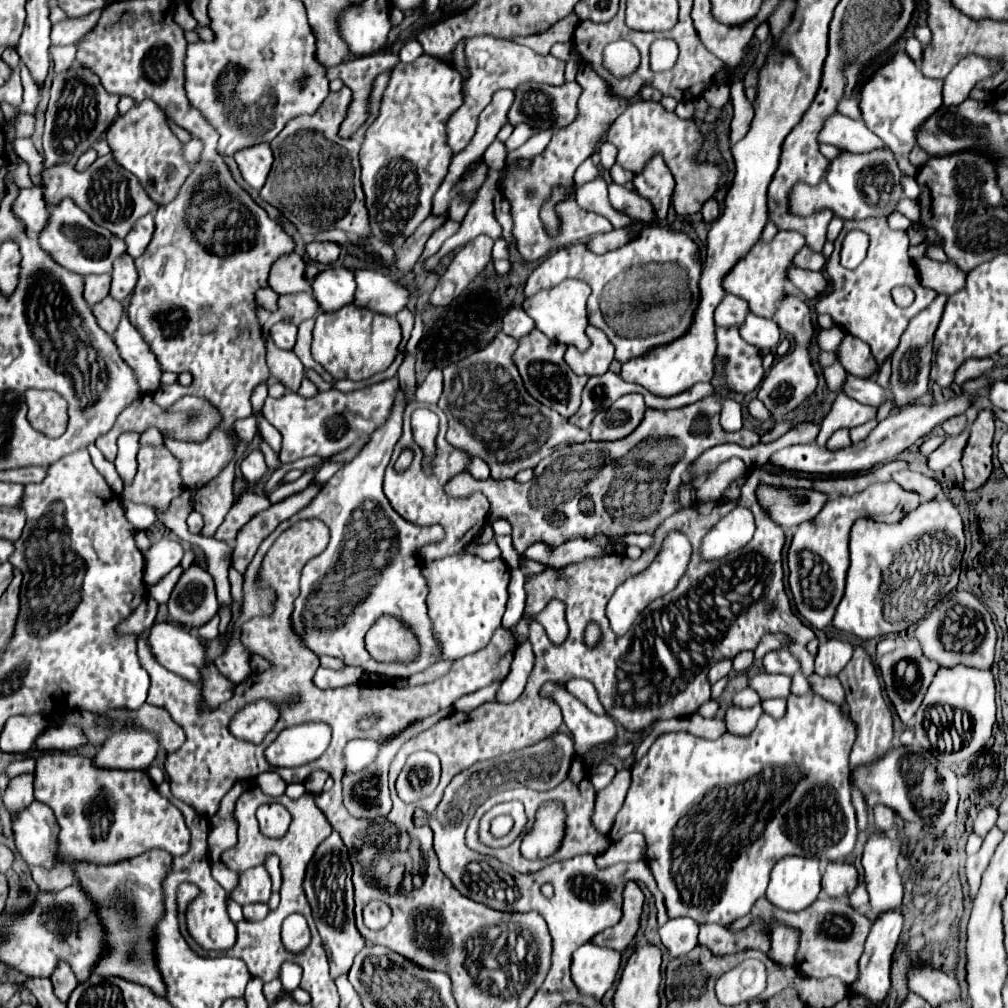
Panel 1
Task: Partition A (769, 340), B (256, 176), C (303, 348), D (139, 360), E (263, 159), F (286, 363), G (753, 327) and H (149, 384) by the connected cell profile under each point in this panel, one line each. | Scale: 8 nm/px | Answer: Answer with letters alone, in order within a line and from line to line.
A G
B E
C
D H
F

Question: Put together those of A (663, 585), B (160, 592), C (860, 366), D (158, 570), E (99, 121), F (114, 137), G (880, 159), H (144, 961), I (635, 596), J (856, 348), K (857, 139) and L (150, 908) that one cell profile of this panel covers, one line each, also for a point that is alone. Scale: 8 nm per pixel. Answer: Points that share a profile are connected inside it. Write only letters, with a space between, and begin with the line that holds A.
A I
B
C J
D
E
F
G
H L
K

